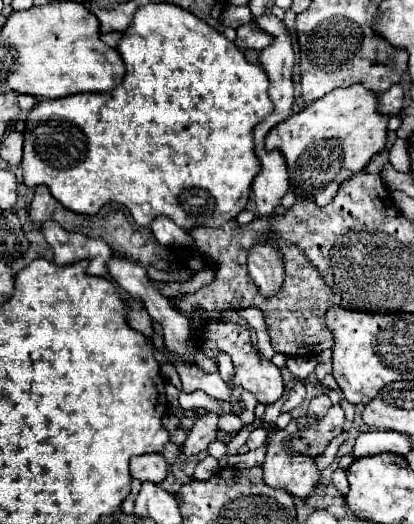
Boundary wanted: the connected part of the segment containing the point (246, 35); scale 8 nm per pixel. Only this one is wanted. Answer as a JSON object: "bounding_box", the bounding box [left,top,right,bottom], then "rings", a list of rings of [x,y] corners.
{"bounding_box":[236,21,272,51],"rings":[[[254,21],[246,23],[238,29],[238,37],[236,37],[236,45],[242,49],[256,49],[262,51],[264,47],[268,47],[272,43],[272,35],[264,33]]]}

